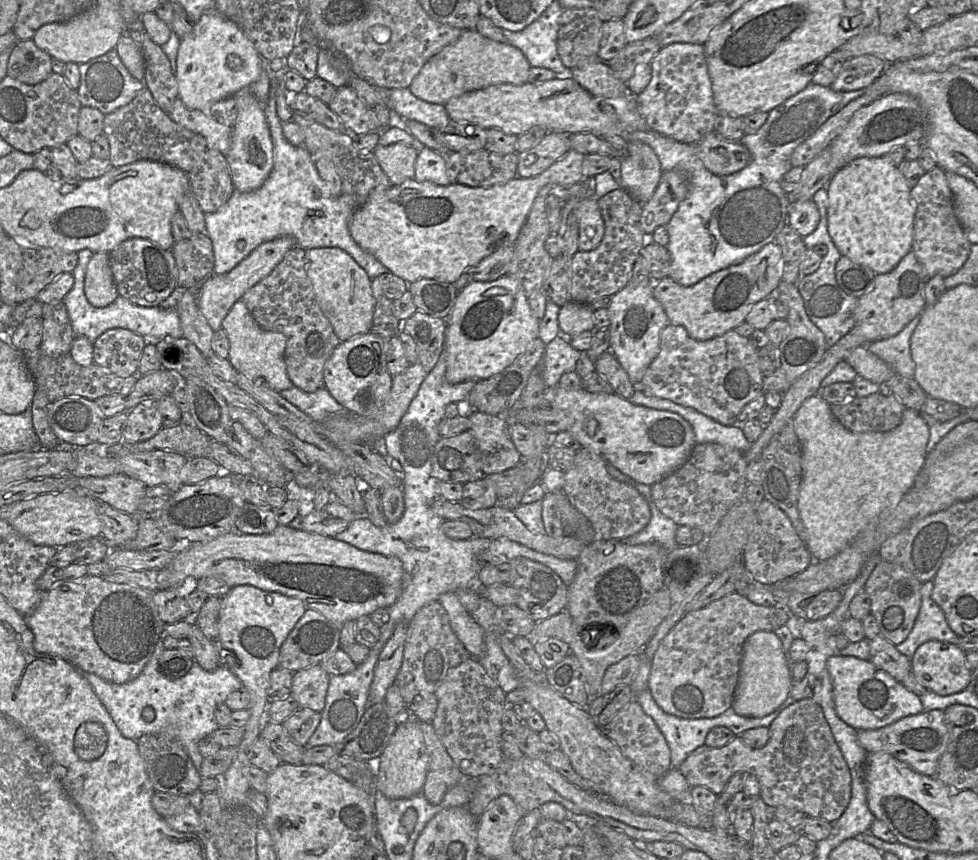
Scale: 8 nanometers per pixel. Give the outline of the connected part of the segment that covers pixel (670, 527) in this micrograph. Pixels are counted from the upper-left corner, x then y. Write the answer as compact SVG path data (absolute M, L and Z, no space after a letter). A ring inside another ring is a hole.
M634 480L634 488L647 500L651 511L651 519L643 530L619 541L623 541L628 545L656 543L663 547L666 552L677 548L675 537L678 525L664 516L653 503L651 487Z

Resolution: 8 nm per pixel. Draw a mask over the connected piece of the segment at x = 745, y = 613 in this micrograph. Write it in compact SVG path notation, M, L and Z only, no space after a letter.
M736 591L701 609L689 611L656 651L648 690L668 714L685 719L716 717L732 707L746 639L756 631L775 631L795 620L783 605L758 605Z

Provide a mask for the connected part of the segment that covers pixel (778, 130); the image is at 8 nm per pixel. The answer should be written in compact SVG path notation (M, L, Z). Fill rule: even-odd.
M809 83L809 85L806 86L802 91L788 98L785 102L781 103L780 105L773 108L770 112L768 112L767 113L768 117L765 123L758 129L757 132L753 134L745 134L741 138L739 142L743 144L744 146L746 146L747 149L749 150L750 162L742 170L736 173L730 174L730 175L717 175L711 172L710 170L708 170L704 166L700 158L698 157L695 144L685 144L685 143L677 142L671 138L667 138L651 130L635 131L627 135L623 135L623 137L628 142L640 141L649 145L653 149L655 154L657 155L663 172L670 171L670 170L679 170L679 171L684 172L688 177L688 181L689 181L688 194L686 198L679 204L677 211L674 213L671 220L666 225L666 228L669 233L669 242L666 247L669 253L671 254L671 259L672 259L669 277L672 278L677 283L679 283L680 285L692 286L698 283L700 280L702 280L706 276L709 276L710 274L717 272L728 266L731 266L733 264L737 264L743 261L744 259L746 259L747 257L749 257L750 255L758 252L765 245L771 242L774 242L777 234L781 231L781 229L786 224L788 224L788 211L789 211L790 202L788 199L788 194L786 194L784 190L781 188L781 179L783 175L792 168L790 159L791 159L791 155L793 151L801 143L803 143L807 138L809 138L815 131L817 131L831 116L836 114L845 105L847 105L851 100L859 97L864 92L864 90L865 89L858 89L858 90L847 91L847 92L838 92L838 91L834 91L830 86L827 87L827 86L821 86L821 85Z

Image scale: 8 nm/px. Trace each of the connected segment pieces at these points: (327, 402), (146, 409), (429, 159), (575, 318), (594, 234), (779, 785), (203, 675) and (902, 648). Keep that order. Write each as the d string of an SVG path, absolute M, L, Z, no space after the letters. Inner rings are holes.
M292 386L279 393L284 399L319 423L332 414L346 412L324 386L315 392L305 392Z
M146 400L127 414L122 441L130 444L143 442L155 436L162 428L159 400Z
M421 146L415 163L414 179L418 182L430 182L437 186L452 183L446 169L446 157L428 147Z
M567 302L560 307L558 323L561 333L568 339L585 331L595 331L594 310L591 305Z
M593 196L580 200L576 207L576 217L579 225L579 251L587 252L596 249L605 232L598 199Z
M811 698L796 701L781 711L778 717L772 721L769 729L769 741L760 749L748 746L740 736L736 736L727 745L718 748L704 744L689 754L678 767L678 770L685 777L690 787L704 786L716 795L724 792L733 775L737 773L752 774L760 784L762 800L770 808L785 806L829 823L837 821L850 802L851 774L820 705Z
M164 631L150 660L139 676L130 682L113 684L86 672L83 672L83 676L90 682L124 737L135 741L144 735L162 734L167 738L177 738L199 770L204 758L200 754L198 744L220 728L214 717L216 706L224 703L229 694L242 688L243 684L228 667L219 665L212 671L206 671L195 661L185 676L176 680L167 679L159 670L159 660L165 651L163 640L166 636ZM148 706L156 713L155 719L151 722L145 721L142 717L143 709Z
M934 581L922 584L922 603L915 624L907 639L896 645L897 650L912 658L917 648L924 642L939 640L958 644L958 636L949 626L942 608L933 600Z

